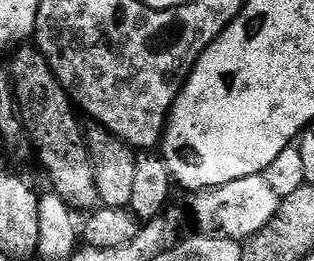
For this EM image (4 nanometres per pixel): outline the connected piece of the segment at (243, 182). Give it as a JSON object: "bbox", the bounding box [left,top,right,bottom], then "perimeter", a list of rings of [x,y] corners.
{"bbox":[192,175,282,242],"perimeter":[[[263,175],[234,179],[234,183],[219,185],[213,189],[201,189],[192,201],[192,217],[201,234],[228,237],[232,241],[245,242],[258,235],[275,216],[280,214],[282,198],[270,187]]]}

